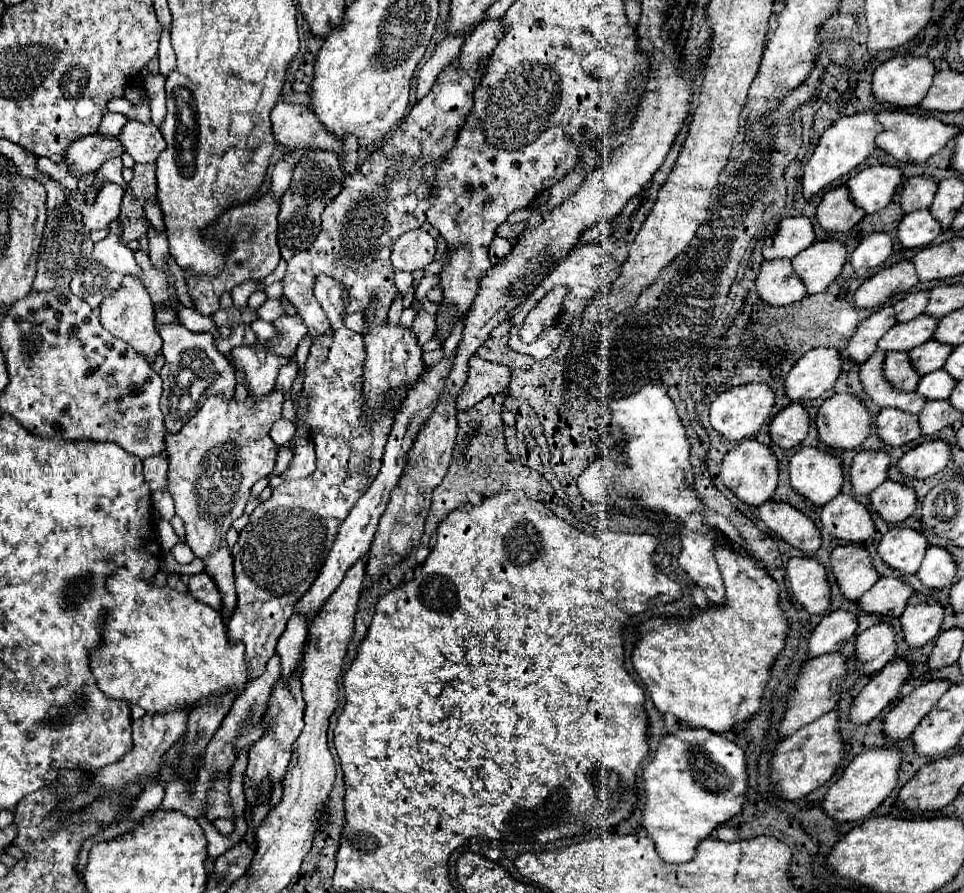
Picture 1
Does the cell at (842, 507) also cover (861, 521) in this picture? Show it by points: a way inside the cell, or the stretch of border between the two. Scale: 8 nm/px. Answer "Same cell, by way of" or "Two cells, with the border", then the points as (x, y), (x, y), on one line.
Same cell, by way of (854, 509)

